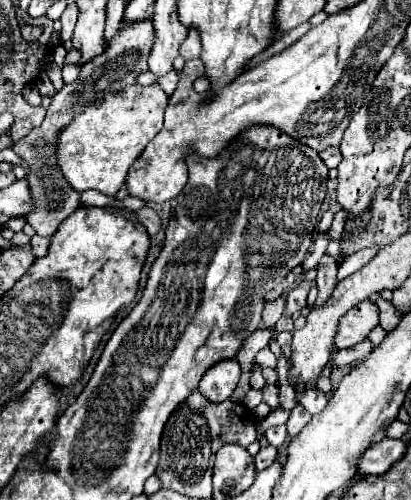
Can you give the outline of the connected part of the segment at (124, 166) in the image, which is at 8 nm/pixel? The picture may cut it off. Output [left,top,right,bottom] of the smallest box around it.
[59,84,169,196]

